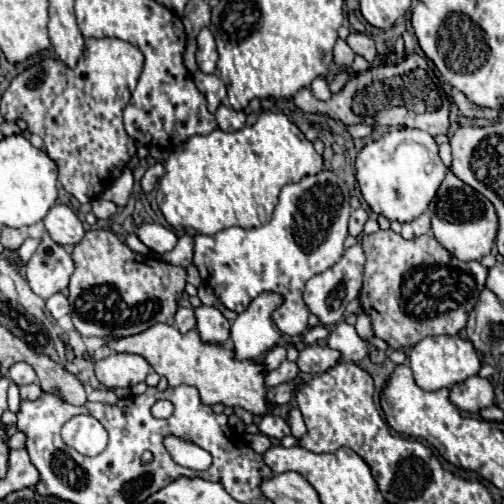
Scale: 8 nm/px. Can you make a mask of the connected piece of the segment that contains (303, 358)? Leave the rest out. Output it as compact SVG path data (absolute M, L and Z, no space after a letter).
M307 346L301 350L299 358L297 358L297 364L299 364L299 370L303 374L321 374L325 370L329 370L333 364L337 364L339 360L339 352L329 348L329 346Z

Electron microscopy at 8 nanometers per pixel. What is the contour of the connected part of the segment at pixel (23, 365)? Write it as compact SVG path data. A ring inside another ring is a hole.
M17 362L17 364L13 364L9 368L9 378L17 386L23 386L23 384L33 384L37 380L37 374L35 374L35 370L27 362Z

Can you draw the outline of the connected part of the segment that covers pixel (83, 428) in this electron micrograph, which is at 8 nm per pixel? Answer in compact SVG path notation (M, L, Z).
M73 416L61 430L67 446L81 454L99 454L107 446L107 432L103 424L93 416Z

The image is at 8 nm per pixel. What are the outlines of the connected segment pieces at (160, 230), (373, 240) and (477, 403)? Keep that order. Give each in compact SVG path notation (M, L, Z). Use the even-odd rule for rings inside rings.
M143 224L135 232L141 238L141 242L147 248L151 248L153 252L157 252L157 254L165 254L165 252L173 250L175 244L177 244L175 232L165 228L165 226L161 226L161 224Z
M379 230L375 234L365 234L361 242L367 256L367 264L359 302L365 314L371 318L371 326L377 338L383 338L385 342L389 342L391 348L399 350L399 348L413 348L427 336L437 336L437 334L457 336L465 328L467 316L473 310L481 290L485 288L487 268L483 268L475 260L471 262L457 260L431 234L405 240L401 234L393 230Z
M471 376L451 388L451 402L471 414L495 404L493 384L481 376Z

